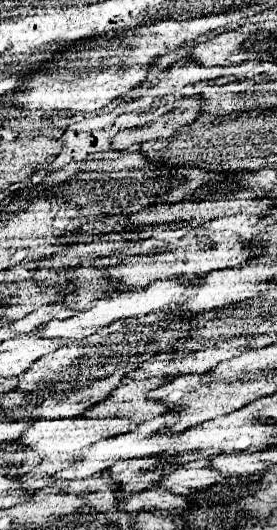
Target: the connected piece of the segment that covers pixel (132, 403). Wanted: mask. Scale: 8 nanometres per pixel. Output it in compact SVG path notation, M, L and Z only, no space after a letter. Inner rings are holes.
M130 381L118 385L104 401L92 405L82 413L82 417L130 417L136 423L148 421L166 411L162 401L146 399L146 391L158 387L160 381Z

